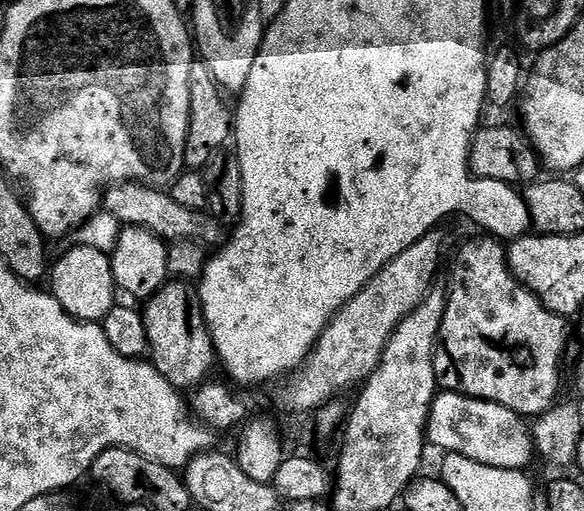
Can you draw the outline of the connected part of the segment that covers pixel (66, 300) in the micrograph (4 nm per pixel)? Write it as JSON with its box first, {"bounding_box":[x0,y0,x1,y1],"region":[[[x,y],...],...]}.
{"bounding_box":[50,245,118,323],"region":[[[79,245],[70,247],[57,263],[55,260],[51,264],[50,293],[60,302],[62,309],[66,309],[66,313],[70,313],[74,318],[80,319],[83,323],[100,323],[118,303],[118,288],[114,281],[110,255]]]}

